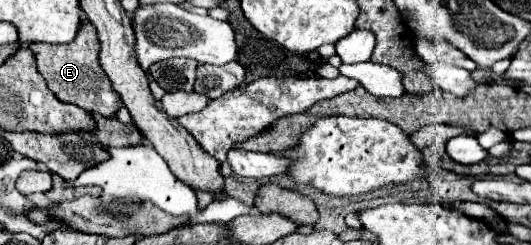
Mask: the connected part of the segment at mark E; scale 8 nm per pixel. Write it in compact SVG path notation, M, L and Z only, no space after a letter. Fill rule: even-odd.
M84 20L84 26L80 26L80 34L70 44L44 44L34 42L30 44L30 50L36 56L38 72L48 82L48 88L56 94L58 100L76 104L84 110L98 112L106 118L112 118L120 108L120 96L112 88L110 78L104 74L104 68L100 66L100 42L96 36L96 28Z

